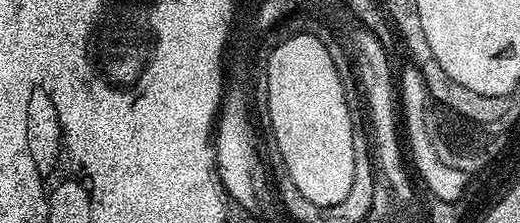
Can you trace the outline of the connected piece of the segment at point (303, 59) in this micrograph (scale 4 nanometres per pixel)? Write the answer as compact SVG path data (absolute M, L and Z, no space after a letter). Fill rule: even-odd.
M299 34L268 52L269 126L281 153L280 165L311 204L334 206L347 200L355 172L353 126L344 84L327 48L313 34Z

